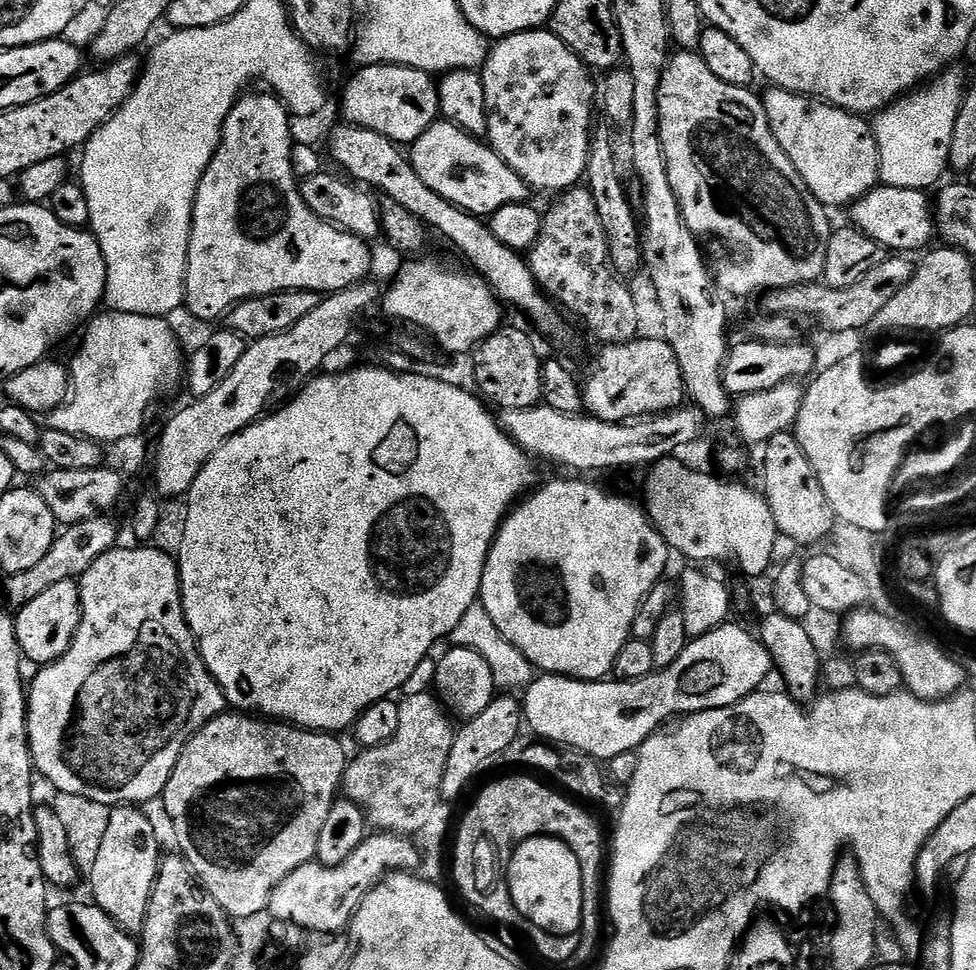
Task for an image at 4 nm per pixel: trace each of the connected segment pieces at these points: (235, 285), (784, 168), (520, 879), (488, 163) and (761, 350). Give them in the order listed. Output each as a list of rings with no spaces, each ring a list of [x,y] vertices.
[[[267,91],[251,92],[241,96],[230,110],[218,150],[212,155],[194,198],[184,304],[200,320],[227,317],[233,304],[291,288],[321,294],[341,292],[361,283],[372,268],[369,241],[329,224],[306,206],[292,170],[293,121],[283,100]]]
[[[680,50],[675,53],[669,59],[668,65],[664,67],[664,73],[662,74],[662,82],[658,86],[658,114],[660,115],[660,141],[662,142],[662,150],[664,151],[664,157],[666,158],[666,170],[668,171],[668,177],[670,178],[670,186],[674,186],[674,194],[678,198],[678,206],[682,210],[682,218],[686,222],[686,226],[692,235],[697,238],[703,238],[703,236],[713,236],[716,240],[725,240],[726,243],[732,244],[732,248],[741,256],[744,260],[728,260],[724,265],[721,266],[717,272],[714,272],[714,284],[721,293],[729,292],[732,296],[752,296],[756,291],[760,291],[760,294],[767,294],[774,288],[793,288],[799,284],[811,284],[813,282],[819,281],[824,274],[824,267],[826,266],[826,246],[828,245],[828,237],[830,235],[830,227],[828,228],[828,216],[826,213],[825,205],[821,204],[820,201],[816,200],[811,192],[809,192],[808,187],[804,184],[804,179],[798,174],[798,170],[790,162],[790,158],[782,150],[782,146],[778,146],[778,142],[774,138],[772,133],[772,127],[770,122],[766,118],[766,112],[764,110],[763,99],[759,95],[755,96],[752,93],[753,89],[751,87],[739,88],[733,84],[727,84],[722,82],[722,78],[714,78],[714,73],[710,71],[710,66],[706,66],[706,62],[702,62],[702,58],[699,54],[692,50]]]
[[[532,836],[530,842],[518,846],[510,858],[508,882],[514,905],[531,927],[541,928],[551,936],[579,933],[584,900],[582,866],[578,866],[578,858],[568,844],[563,844],[555,836]]]
[[[431,124],[411,145],[410,159],[418,178],[422,178],[434,194],[442,194],[442,198],[473,216],[490,218],[502,210],[502,206],[522,204],[529,199],[528,184],[510,170],[508,163],[491,146],[453,124]]]
[[[751,338],[745,340],[745,344],[733,343],[731,347],[729,347],[728,357],[724,359],[722,377],[724,380],[724,388],[728,392],[729,397],[739,398],[742,396],[749,396],[752,392],[774,390],[774,386],[782,386],[789,382],[800,382],[803,381],[803,376],[809,375],[808,377],[811,377],[813,375],[812,367],[816,364],[816,352],[810,345],[800,344],[801,342],[766,344],[761,340],[754,340]]]

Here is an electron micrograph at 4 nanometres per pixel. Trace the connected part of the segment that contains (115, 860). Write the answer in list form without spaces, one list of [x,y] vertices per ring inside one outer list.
[[[116,806],[110,814],[110,824],[103,835],[102,848],[90,875],[92,896],[97,908],[126,932],[143,933],[148,903],[158,878],[162,859],[160,840],[150,817],[136,806]]]

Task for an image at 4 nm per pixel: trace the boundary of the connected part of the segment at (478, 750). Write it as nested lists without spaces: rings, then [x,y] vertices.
[[[500,694],[478,718],[465,720],[459,725],[453,738],[450,756],[446,761],[445,776],[442,778],[441,794],[445,801],[456,800],[468,788],[468,783],[485,767],[491,765],[493,758],[502,754],[506,746],[517,743],[522,732],[522,704],[512,694]]]

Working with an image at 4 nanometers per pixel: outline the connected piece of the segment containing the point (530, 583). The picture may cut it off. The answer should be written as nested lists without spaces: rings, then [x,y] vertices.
[[[576,479],[580,480],[552,480],[549,484],[542,485],[540,489],[537,487],[504,517],[484,563],[478,603],[484,607],[486,614],[490,614],[490,619],[493,620],[494,626],[498,626],[502,638],[506,638],[506,642],[510,642],[518,650],[522,650],[522,654],[532,664],[533,669],[553,676],[571,676],[574,680],[602,680],[615,669],[618,650],[622,650],[622,646],[626,646],[626,642],[630,639],[634,614],[638,614],[646,594],[654,590],[656,584],[661,583],[663,576],[660,575],[668,564],[670,549],[648,519],[647,511],[639,503],[631,504],[620,496],[611,496],[610,493],[587,484],[584,481],[587,479]]]

